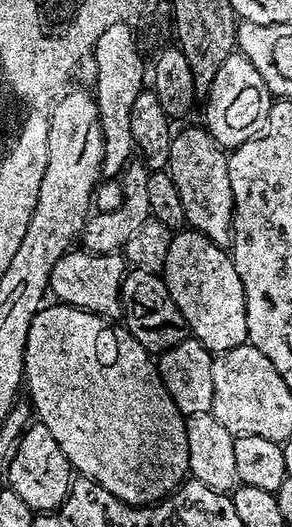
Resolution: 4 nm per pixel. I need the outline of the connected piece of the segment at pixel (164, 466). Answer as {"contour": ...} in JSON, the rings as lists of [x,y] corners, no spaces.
{"contour":[[[61,302],[51,303],[38,309],[38,313],[32,318],[32,326],[28,330],[28,342],[26,343],[26,357],[24,358],[25,387],[30,387],[29,403],[36,413],[37,419],[48,430],[52,430],[52,438],[60,442],[60,450],[70,459],[70,467],[75,473],[87,476],[89,480],[94,480],[104,490],[116,494],[124,502],[141,506],[143,504],[155,504],[157,500],[163,500],[170,495],[179,484],[183,483],[188,476],[188,442],[186,441],[186,422],[181,412],[176,410],[172,398],[164,390],[162,380],[158,376],[158,370],[151,353],[146,351],[136,338],[132,338],[125,327],[117,326],[113,328],[109,319],[94,315],[93,312],[85,312],[79,308],[71,308],[69,304]]]}

